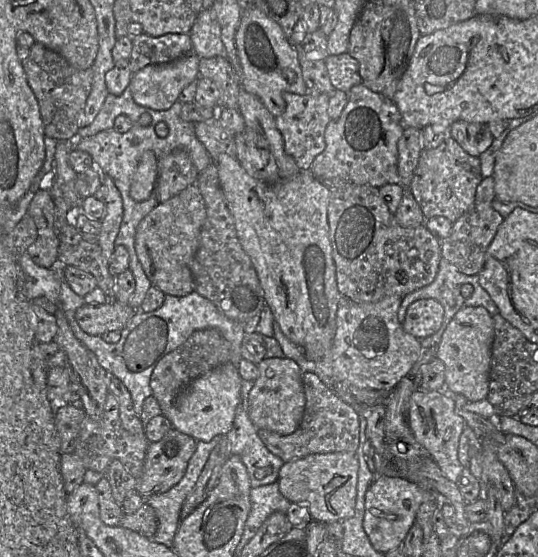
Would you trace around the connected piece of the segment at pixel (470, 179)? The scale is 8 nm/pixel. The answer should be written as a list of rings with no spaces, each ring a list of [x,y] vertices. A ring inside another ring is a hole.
[[[447,136],[438,147],[422,150],[409,190],[425,219],[443,216],[454,223],[473,204],[482,179],[480,158],[471,156],[456,140]]]

